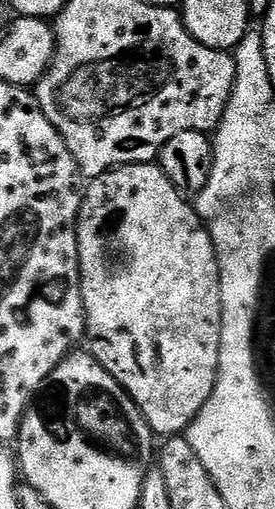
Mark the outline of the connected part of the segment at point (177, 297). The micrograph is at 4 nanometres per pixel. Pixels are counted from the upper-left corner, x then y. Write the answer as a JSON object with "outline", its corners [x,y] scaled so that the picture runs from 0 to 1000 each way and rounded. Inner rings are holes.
{"outline":[[[513,318],[491,326],[436,326],[338,352],[305,373],[298,415],[284,426],[284,501],[291,503],[291,550],[298,587],[313,607],[313,656],[327,664],[324,694],[469,772],[473,782],[509,800],[549,847],[575,857],[658,855],[698,833],[698,825],[742,802],[793,737],[800,707],[800,644],[807,642],[807,576],[800,574],[800,527],[778,473],[716,411],[611,354],[611,346],[571,322]]]}

